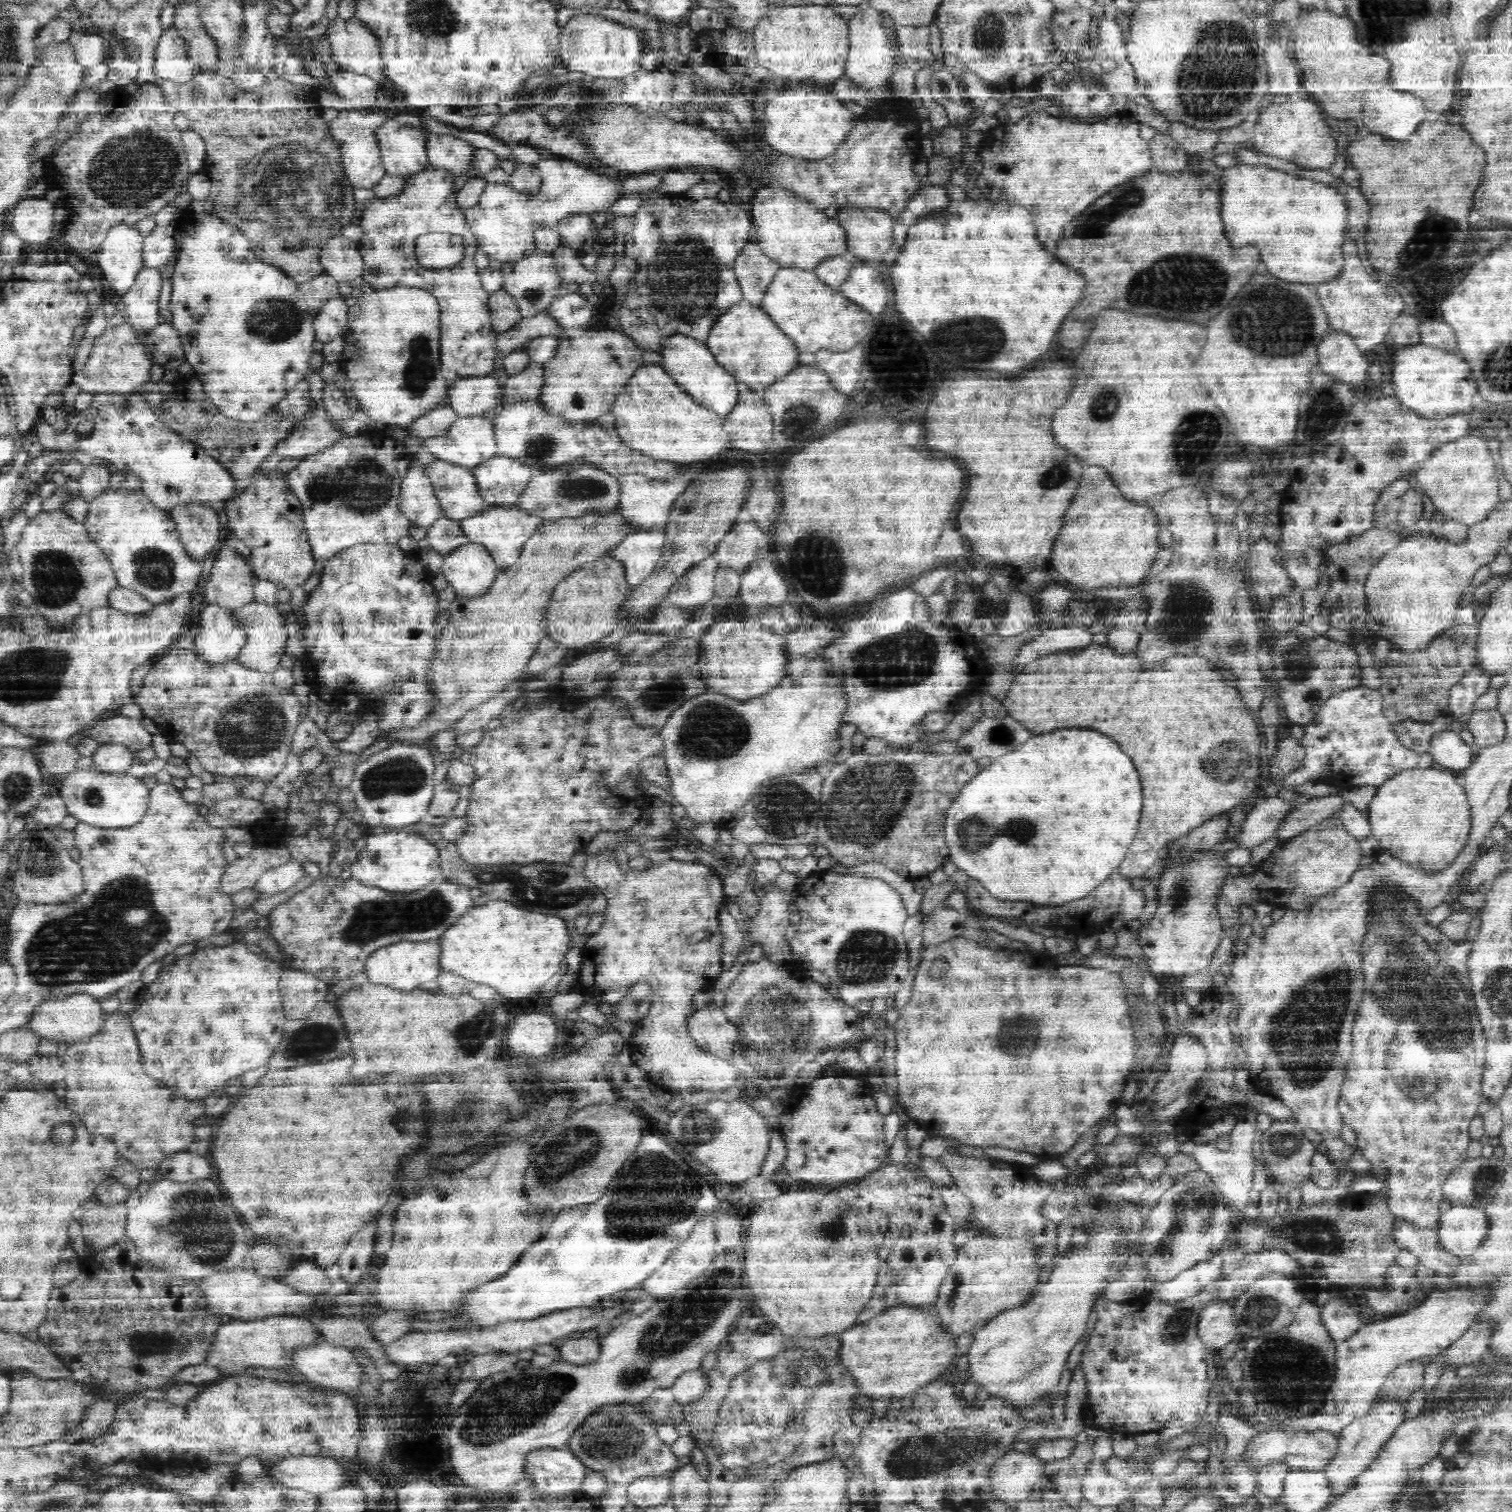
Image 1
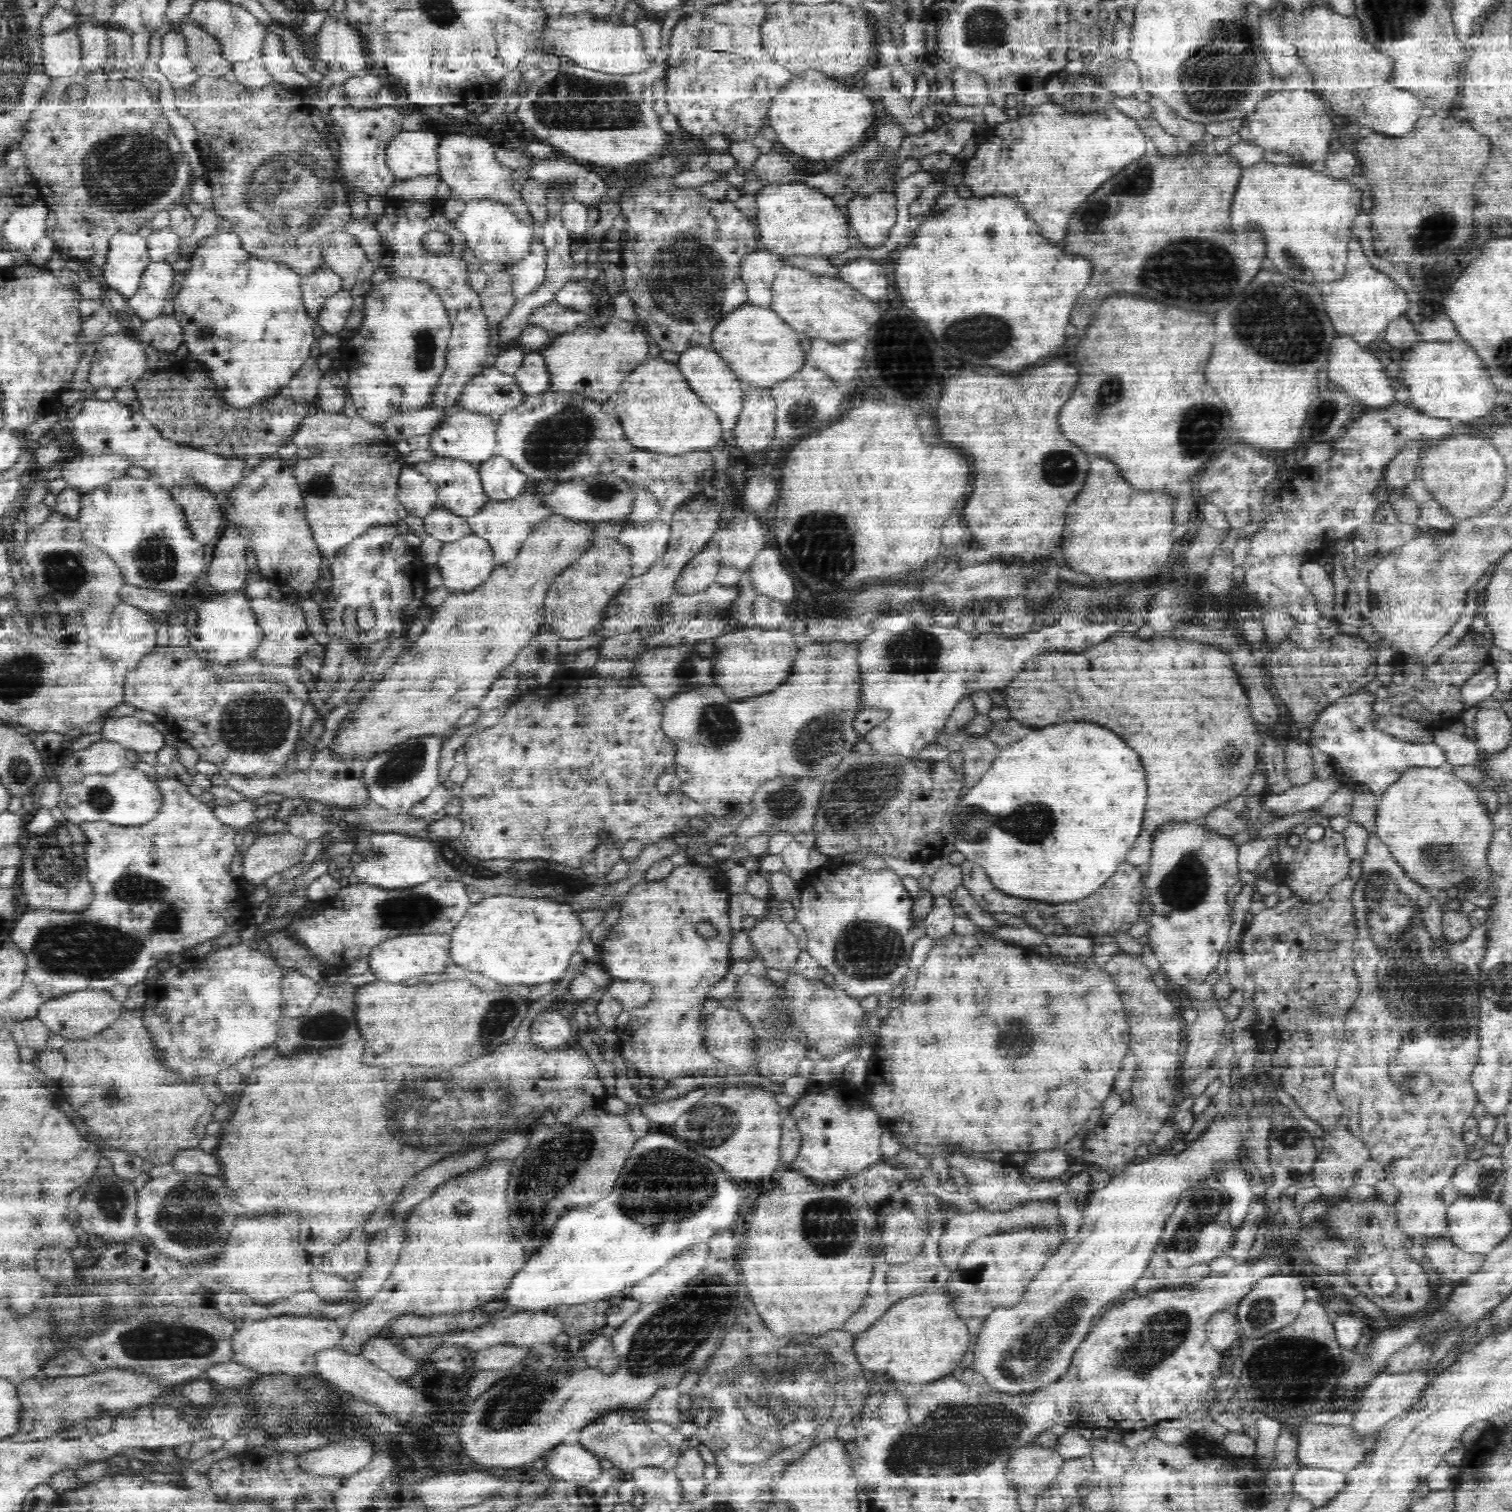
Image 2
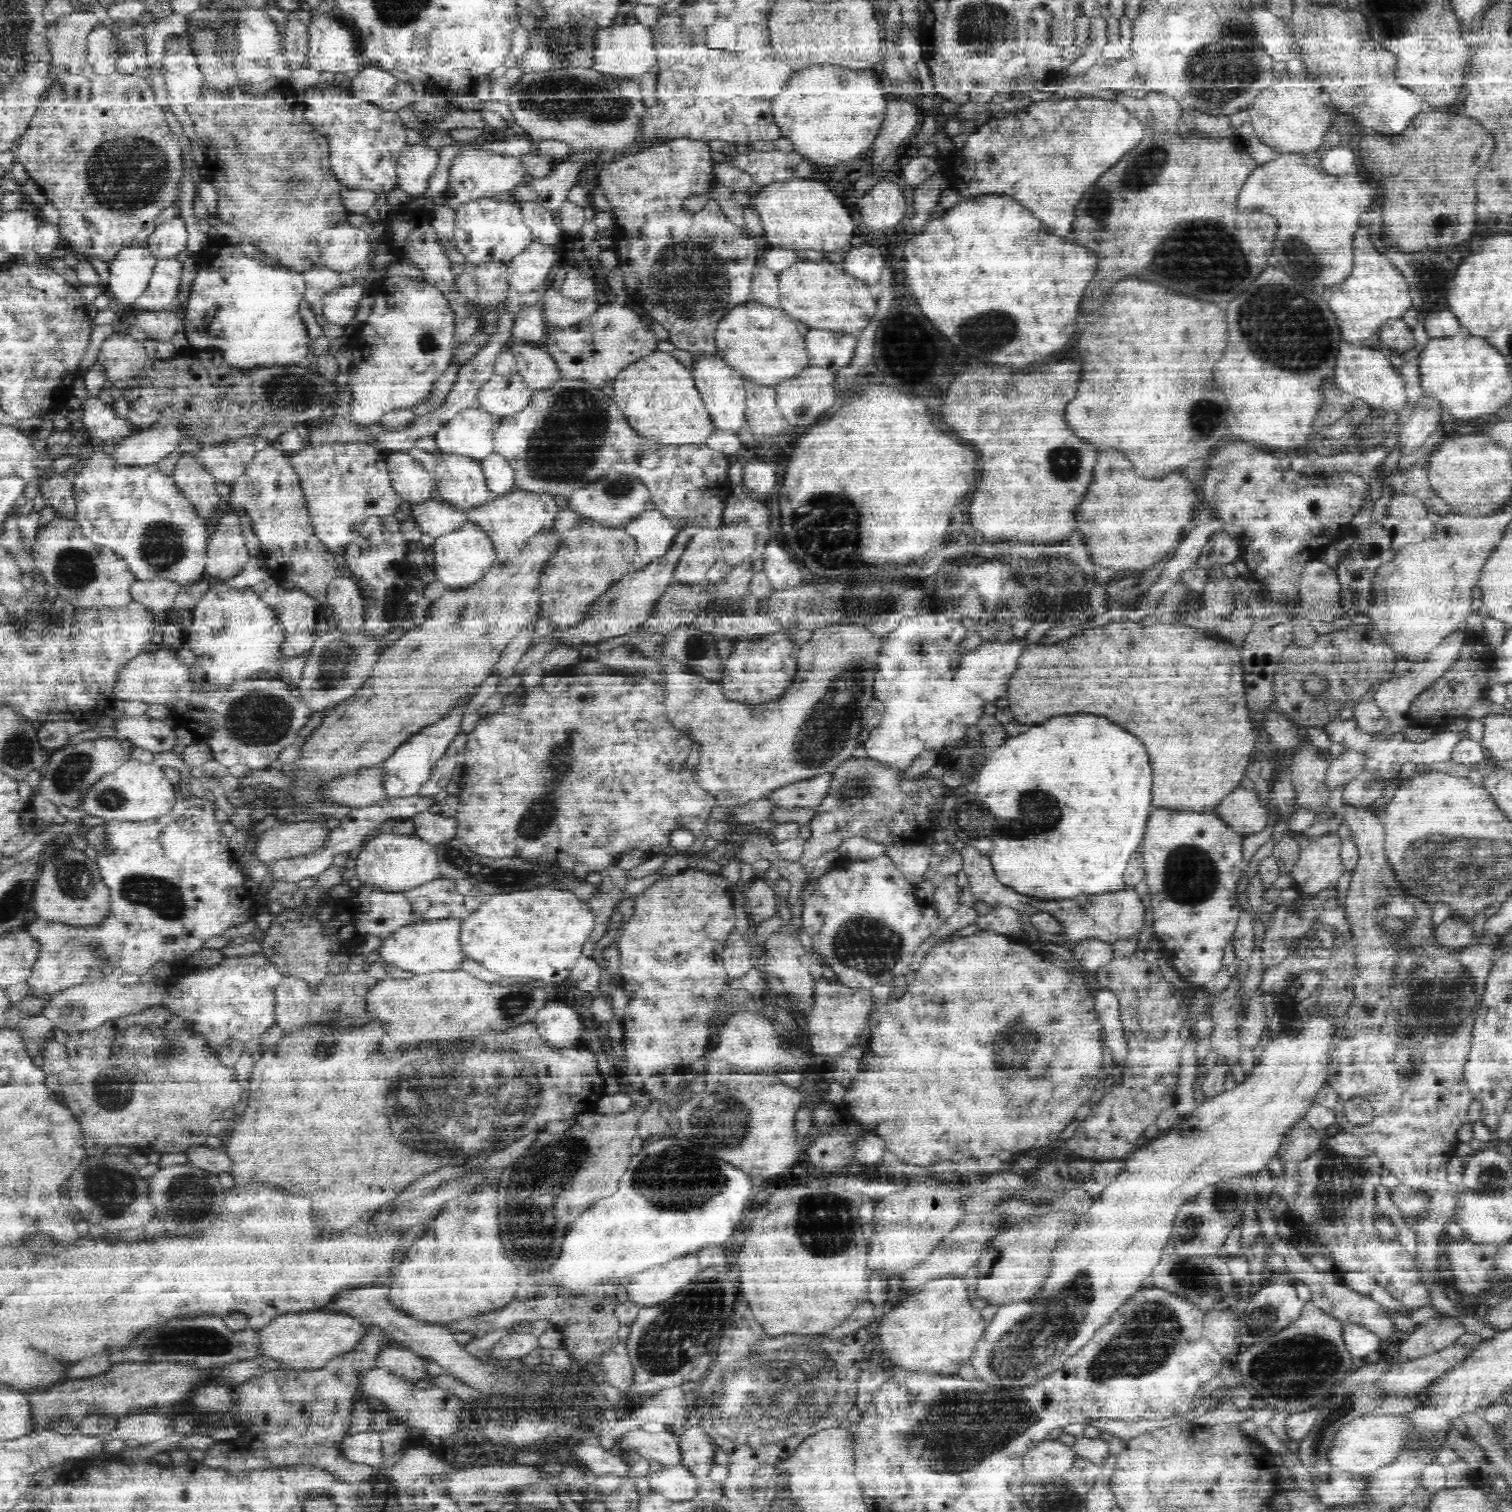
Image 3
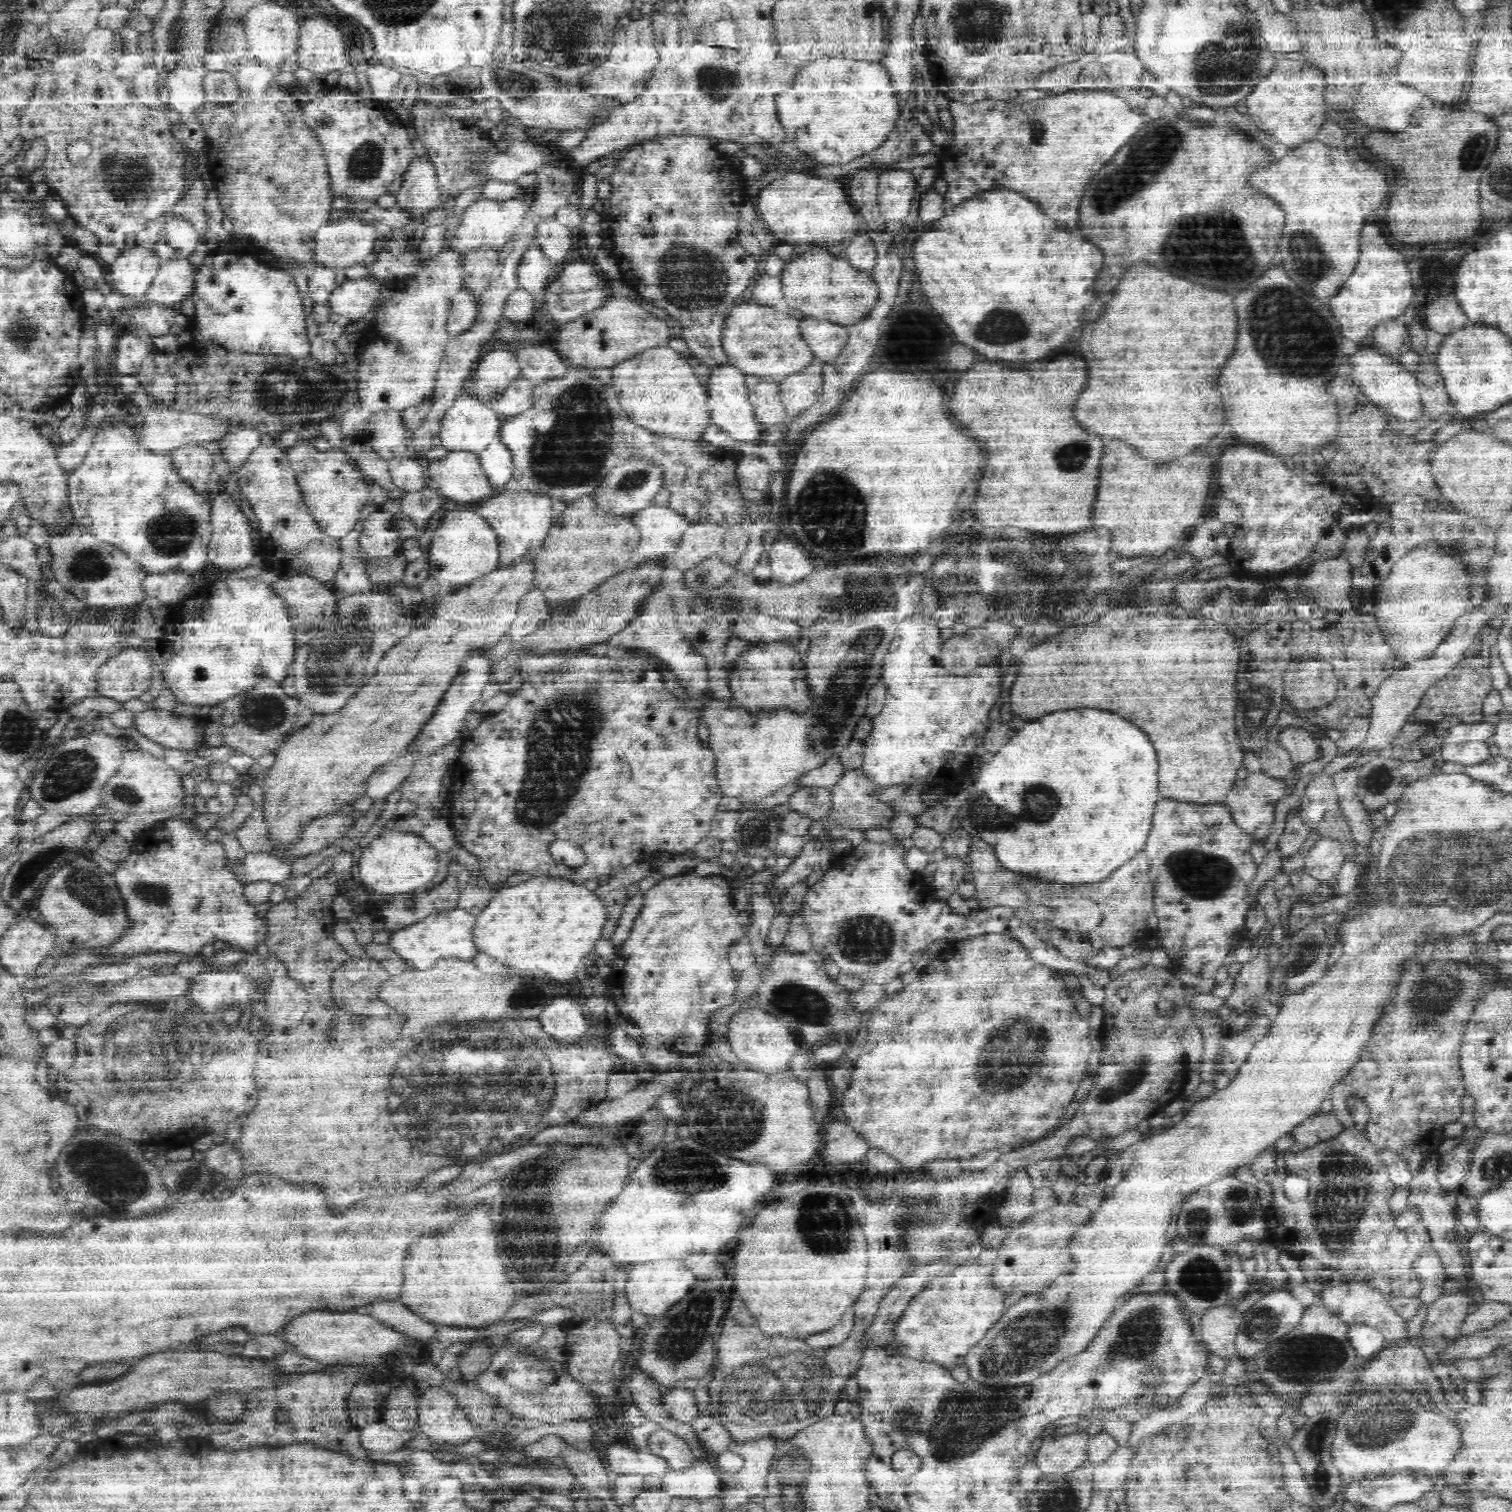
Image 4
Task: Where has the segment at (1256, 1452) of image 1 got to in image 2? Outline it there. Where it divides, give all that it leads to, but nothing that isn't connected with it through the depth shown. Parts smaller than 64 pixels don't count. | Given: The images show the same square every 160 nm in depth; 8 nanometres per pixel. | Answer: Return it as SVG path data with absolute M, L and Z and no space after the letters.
M1307 1423L1299 1430L1297 1458L1307 1467L1334 1469L1348 1474L1361 1465L1374 1450L1379 1439L1379 1430L1370 1434L1360 1434L1353 1423L1349 1425L1325 1425Z

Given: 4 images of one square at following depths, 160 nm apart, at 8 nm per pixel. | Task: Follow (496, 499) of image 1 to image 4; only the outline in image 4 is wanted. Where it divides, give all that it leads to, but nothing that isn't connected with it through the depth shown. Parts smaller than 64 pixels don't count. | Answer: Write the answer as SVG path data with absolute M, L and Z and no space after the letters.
M499 434L493 436L490 444L479 452L479 459L495 491L504 489L514 474L513 454Z

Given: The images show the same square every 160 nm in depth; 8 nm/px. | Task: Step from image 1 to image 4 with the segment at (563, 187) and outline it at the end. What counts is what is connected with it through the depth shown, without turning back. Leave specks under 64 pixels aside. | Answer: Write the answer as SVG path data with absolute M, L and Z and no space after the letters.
M506 198L506 200L474 201L461 215L454 239L448 246L458 252L466 252L470 248L478 248L485 244L500 250L514 235L515 228L520 224L524 212L528 210L529 201L524 198Z

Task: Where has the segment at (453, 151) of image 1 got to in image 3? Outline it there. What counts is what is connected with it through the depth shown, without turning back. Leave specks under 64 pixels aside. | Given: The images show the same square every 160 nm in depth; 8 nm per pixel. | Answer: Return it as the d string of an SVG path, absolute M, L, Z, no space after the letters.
M464 148L462 156L457 158L450 169L450 179L446 189L441 194L436 194L432 200L433 204L439 203L452 210L460 208L465 202L484 198L490 194L506 193L522 183L526 174L526 167L521 156L508 156L496 154L492 151L472 150Z

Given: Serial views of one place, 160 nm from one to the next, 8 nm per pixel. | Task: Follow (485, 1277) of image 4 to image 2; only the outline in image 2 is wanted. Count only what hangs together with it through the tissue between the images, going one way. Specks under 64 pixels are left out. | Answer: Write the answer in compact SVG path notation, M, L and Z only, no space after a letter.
M504 1160L498 1161L490 1168L483 1171L474 1171L468 1173L459 1179L450 1179L442 1186L432 1191L432 1194L422 1202L418 1204L412 1214L408 1214L408 1240L404 1242L402 1252L400 1252L400 1258L396 1261L394 1268L391 1270L390 1277L383 1282L381 1289L375 1294L369 1305L366 1305L363 1309L354 1311L352 1314L346 1317L345 1321L345 1335L341 1342L341 1349L346 1354L350 1354L356 1357L363 1356L363 1348L367 1342L372 1339L376 1339L387 1333L388 1322L391 1319L396 1319L402 1315L418 1315L422 1317L438 1316L441 1314L456 1314L456 1312L462 1312L462 1310L474 1310L476 1306L484 1306L488 1302L494 1302L494 1300L500 1300L502 1294L508 1291L510 1284L512 1284L514 1276L524 1268L524 1252L522 1248L518 1246L518 1242L510 1236L510 1226L508 1226L508 1210L509 1206L506 1206L506 1200L504 1200L504 1194L506 1190L506 1184L508 1182L508 1176L510 1172L511 1161Z

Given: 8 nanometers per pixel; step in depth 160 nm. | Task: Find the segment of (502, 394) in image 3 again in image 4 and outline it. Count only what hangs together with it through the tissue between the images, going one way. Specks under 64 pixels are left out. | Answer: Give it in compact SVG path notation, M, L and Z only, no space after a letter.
M524 376L518 377L507 391L490 406L503 418L522 414L533 407L534 382Z

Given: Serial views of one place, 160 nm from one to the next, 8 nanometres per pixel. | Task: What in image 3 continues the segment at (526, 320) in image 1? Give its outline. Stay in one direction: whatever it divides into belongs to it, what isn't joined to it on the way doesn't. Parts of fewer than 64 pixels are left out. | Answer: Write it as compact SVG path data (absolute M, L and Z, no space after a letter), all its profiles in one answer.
M549 286L546 287L541 305L546 323L558 329L577 324L592 312L596 312L600 306L595 295L586 296L583 299L570 298Z

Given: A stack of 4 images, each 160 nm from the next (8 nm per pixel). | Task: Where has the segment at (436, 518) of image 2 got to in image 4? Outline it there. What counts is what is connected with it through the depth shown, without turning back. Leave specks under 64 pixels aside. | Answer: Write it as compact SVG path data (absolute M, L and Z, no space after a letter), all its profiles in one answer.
M429 486L420 490L403 491L398 498L400 498L400 513L407 515L420 531L427 527L430 517L440 516L442 513L440 496Z

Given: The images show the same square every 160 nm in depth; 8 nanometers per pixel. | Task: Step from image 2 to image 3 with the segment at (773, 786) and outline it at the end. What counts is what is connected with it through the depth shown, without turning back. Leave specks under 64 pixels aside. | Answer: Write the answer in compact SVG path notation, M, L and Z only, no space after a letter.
M833 773L819 774L774 791L769 798L778 803L778 807L818 807L828 794Z

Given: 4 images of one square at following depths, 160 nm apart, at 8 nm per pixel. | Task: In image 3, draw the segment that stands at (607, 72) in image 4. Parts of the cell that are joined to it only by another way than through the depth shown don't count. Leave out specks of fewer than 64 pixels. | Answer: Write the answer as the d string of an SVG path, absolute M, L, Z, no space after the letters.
M641 23L612 25L598 31L598 50L593 70L603 77L626 79L638 79L651 72L653 66L657 66L657 51L653 42L653 30Z

